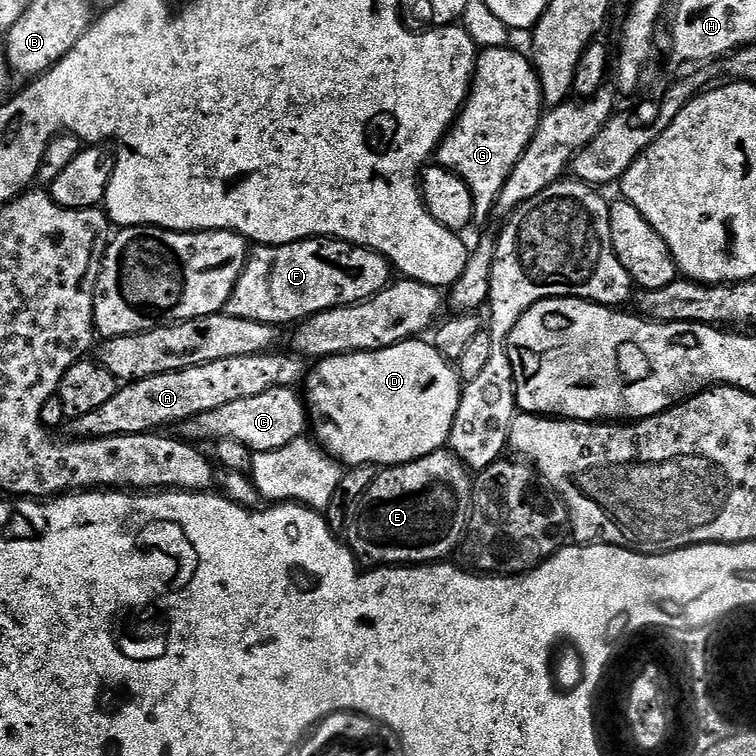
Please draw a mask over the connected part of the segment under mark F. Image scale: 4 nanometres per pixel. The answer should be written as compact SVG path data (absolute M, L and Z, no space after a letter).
M313 238L279 246L256 246L251 249L242 274L230 294L226 311L234 318L250 318L254 322L292 326L319 312L340 308L343 304L361 304L363 300L377 296L393 280L394 269L386 257L371 252L369 248L348 244L345 240Z

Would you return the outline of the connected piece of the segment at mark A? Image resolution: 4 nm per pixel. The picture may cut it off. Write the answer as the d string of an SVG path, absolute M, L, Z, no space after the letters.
M288 350L280 351L263 352L260 356L246 358L218 358L218 362L206 362L202 366L190 366L186 370L170 370L170 374L154 374L150 378L125 383L117 387L114 398L108 399L101 408L93 410L91 414L82 414L77 420L71 421L71 435L82 440L97 440L111 436L156 432L167 429L164 428L167 424L178 426L198 414L218 410L218 406L227 406L230 402L238 402L241 398L254 398L257 394L266 394L266 390L296 388L306 376L305 357Z

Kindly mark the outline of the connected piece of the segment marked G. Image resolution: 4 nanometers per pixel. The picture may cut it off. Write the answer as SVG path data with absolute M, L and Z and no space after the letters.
M486 48L477 55L468 100L434 157L435 163L456 172L470 186L477 221L493 215L498 194L506 186L506 178L510 178L518 158L522 158L530 138L534 138L546 108L531 59L514 48Z

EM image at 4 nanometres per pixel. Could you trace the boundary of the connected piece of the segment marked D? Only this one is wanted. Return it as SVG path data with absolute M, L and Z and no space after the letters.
M413 338L382 350L326 356L319 361L302 384L302 396L306 401L311 431L316 431L316 443L341 464L354 468L363 464L405 464L441 451L448 443L450 426L454 426L454 414L458 414L462 381L453 361L446 359L435 343L428 341L427 344L426 341Z

